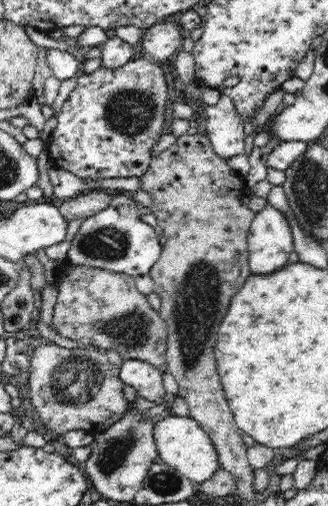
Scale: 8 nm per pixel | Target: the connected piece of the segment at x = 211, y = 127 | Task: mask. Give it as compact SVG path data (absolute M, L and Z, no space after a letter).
M220 92L216 105L200 106L204 112L207 137L214 152L222 158L232 158L244 153L244 121L238 116L234 101Z

